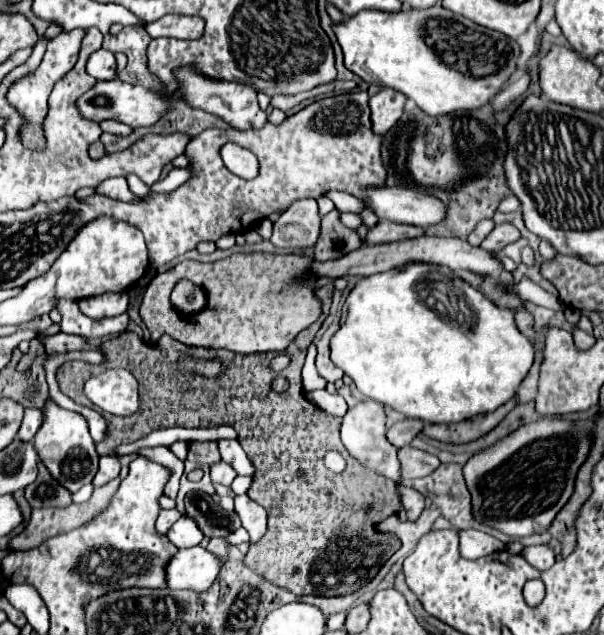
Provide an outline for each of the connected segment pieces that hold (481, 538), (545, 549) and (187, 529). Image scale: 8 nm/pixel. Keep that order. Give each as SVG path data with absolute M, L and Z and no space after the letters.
M475 528L459 530L459 542L461 542L459 544L461 556L471 558L471 560L489 556L491 552L497 552L497 550L505 550L505 544L501 540L497 540L495 536L491 536L487 532L475 530Z
M527 546L523 548L523 558L537 570L549 570L555 564L555 554L549 546Z
M181 516L179 522L173 524L173 528L167 532L167 538L177 546L177 548L191 548L197 546L203 538L203 532L199 530L197 522L189 516Z

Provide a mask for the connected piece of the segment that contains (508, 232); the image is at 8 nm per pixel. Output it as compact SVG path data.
M499 224L491 230L491 234L481 242L483 250L495 252L495 250L503 250L507 244L515 242L519 238L519 230L513 224Z

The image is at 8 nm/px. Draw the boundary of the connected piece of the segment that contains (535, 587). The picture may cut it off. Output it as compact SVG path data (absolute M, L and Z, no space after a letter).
M540 580L528 581L523 588L523 596L530 606L538 605L545 596L545 586Z

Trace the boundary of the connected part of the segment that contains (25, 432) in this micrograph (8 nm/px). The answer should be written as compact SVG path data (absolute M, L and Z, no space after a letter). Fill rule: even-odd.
M27 408L27 410L25 410L23 424L21 424L21 428L19 428L19 434L17 434L17 436L19 436L21 440L25 440L25 442L33 440L35 432L37 432L37 430L39 430L39 426L43 424L43 418L45 418L43 410L39 410L39 408Z

